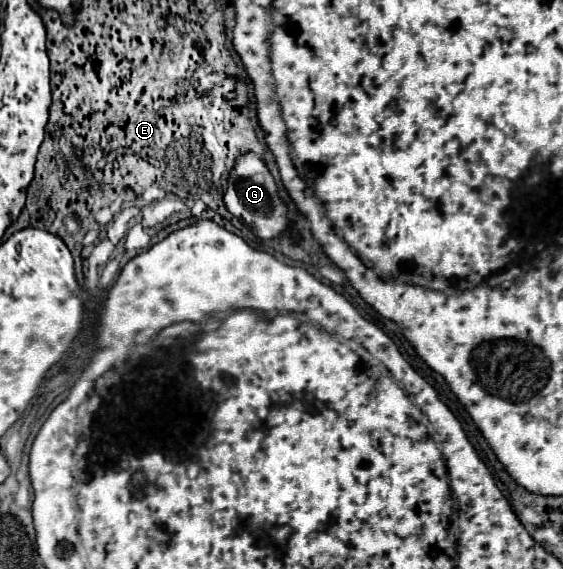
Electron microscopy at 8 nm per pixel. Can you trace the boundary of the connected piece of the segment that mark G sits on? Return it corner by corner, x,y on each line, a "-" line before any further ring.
251,151
239,155
233,169
229,171
223,201
225,207
261,239
273,239
287,227
287,207
279,199
275,179
265,167
265,163

